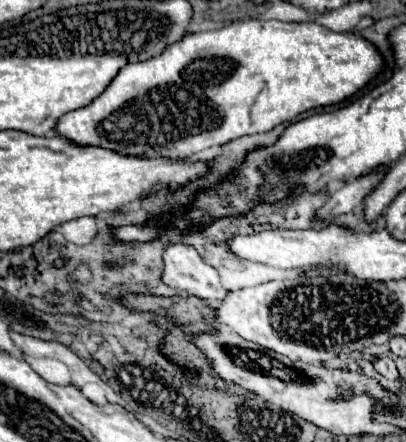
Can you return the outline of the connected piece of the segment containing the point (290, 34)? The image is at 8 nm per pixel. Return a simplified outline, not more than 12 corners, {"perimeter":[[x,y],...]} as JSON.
{"perimeter":[[232,22],[124,66],[56,128],[182,160],[382,70],[316,22]]}

